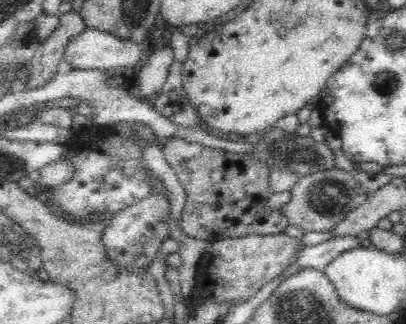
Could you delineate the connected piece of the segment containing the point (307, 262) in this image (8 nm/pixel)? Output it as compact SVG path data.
M356 235L336 237L316 245L304 245L300 250L296 250L296 258L292 263L300 266L300 269L313 268L324 272L325 266L330 264L341 252L356 247L358 247Z

